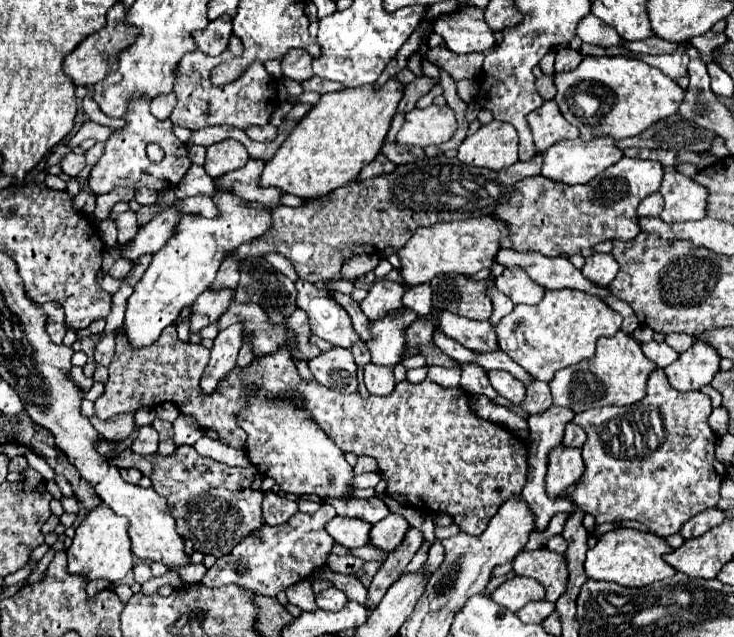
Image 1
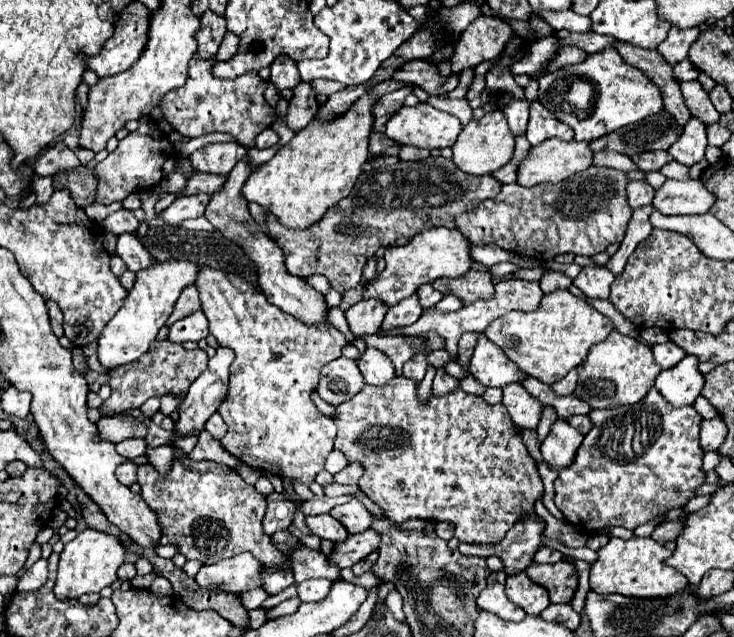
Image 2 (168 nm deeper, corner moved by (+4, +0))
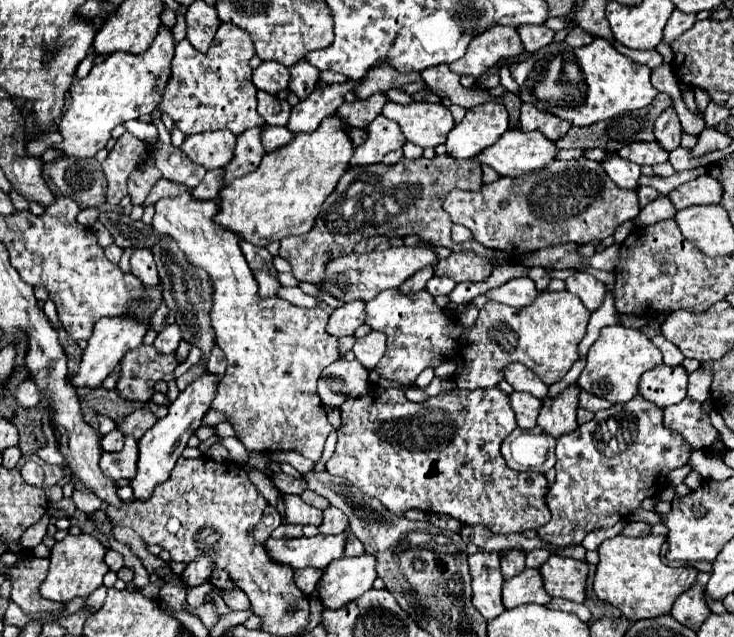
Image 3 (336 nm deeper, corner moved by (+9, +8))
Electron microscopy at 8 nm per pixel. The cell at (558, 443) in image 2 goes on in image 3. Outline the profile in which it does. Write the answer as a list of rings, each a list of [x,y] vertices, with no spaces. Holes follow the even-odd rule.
[[[576,385],[568,387],[560,397],[546,399],[542,403],[540,415],[538,415],[538,427],[552,435],[554,439],[560,439],[566,433],[572,433],[578,429],[576,423],[576,409],[578,409],[578,391]]]

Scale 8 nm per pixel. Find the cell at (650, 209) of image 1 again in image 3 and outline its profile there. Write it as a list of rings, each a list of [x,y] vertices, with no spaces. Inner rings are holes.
[[[612,155],[608,157],[606,161],[602,161],[606,173],[610,175],[610,179],[622,187],[622,189],[628,189],[628,191],[636,191],[638,189],[638,181],[640,181],[640,165],[632,163],[632,161],[626,161],[618,155]]]

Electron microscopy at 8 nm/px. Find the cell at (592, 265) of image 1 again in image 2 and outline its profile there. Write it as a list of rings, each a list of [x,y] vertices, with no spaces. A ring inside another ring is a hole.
[[[583,267],[579,277],[573,281],[585,297],[589,299],[609,299],[609,287],[613,283],[613,275],[605,267]]]

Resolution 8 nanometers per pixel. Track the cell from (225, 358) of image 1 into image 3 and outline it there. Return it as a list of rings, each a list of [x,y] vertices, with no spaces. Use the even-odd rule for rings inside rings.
[[[206,371],[200,375],[200,379],[192,381],[184,391],[180,391],[178,399],[168,407],[168,415],[164,419],[158,419],[154,427],[150,427],[144,437],[138,441],[140,447],[140,459],[138,459],[138,473],[130,481],[130,487],[134,489],[136,499],[148,499],[152,495],[152,489],[158,483],[164,483],[170,477],[170,471],[174,469],[176,459],[182,455],[188,437],[200,427],[202,417],[210,409],[212,399],[216,397],[216,387],[218,387],[218,375]]]

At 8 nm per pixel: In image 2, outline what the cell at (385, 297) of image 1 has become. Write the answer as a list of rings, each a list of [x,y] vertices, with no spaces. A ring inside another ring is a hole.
[[[365,299],[365,301],[355,303],[349,311],[345,311],[349,331],[355,337],[377,333],[381,329],[385,311],[387,311],[387,305],[381,303],[379,299]]]

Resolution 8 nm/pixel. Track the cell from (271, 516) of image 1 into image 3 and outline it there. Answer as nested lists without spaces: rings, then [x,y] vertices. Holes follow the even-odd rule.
[[[268,503],[268,511],[264,511],[262,521],[260,521],[260,523],[256,525],[256,529],[254,529],[254,539],[260,541],[260,543],[264,543],[264,541],[270,537],[270,533],[272,533],[280,523],[282,523],[282,517],[280,517],[278,511]]]

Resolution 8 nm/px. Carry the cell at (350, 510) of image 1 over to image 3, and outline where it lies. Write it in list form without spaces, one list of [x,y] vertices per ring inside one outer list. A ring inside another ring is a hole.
[[[334,505],[326,507],[324,509],[324,523],[320,525],[320,533],[338,535],[338,533],[344,533],[346,529],[348,529],[348,517]]]

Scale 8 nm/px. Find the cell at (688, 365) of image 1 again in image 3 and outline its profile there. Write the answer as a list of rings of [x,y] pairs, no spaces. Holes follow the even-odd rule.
[[[662,363],[642,375],[640,393],[658,407],[668,407],[680,403],[686,397],[686,385],[688,373],[682,365],[668,367]]]

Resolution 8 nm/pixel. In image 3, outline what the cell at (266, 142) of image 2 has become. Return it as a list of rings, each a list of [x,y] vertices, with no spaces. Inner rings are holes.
[[[266,125],[260,133],[260,139],[262,139],[262,145],[266,151],[274,151],[292,139],[292,131],[288,131],[288,127]]]

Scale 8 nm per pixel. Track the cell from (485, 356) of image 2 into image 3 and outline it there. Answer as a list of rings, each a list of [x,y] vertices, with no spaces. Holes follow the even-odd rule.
[[[510,363],[504,367],[504,379],[516,389],[516,391],[526,391],[542,399],[548,391],[548,387],[534,375],[534,371],[528,371],[522,363]]]

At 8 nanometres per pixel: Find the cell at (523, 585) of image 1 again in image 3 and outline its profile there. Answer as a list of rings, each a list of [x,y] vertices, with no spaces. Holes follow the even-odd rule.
[[[524,569],[522,573],[504,581],[502,601],[504,601],[506,609],[514,609],[522,603],[546,605],[546,603],[550,603],[550,599],[552,597],[544,591],[542,575],[536,569]]]

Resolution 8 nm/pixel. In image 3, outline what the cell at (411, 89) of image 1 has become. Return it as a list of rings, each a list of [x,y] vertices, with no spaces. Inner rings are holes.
[[[370,95],[368,99],[356,99],[352,103],[342,103],[340,111],[336,111],[340,117],[346,119],[350,127],[368,127],[368,123],[382,111],[382,107],[388,103],[386,95]]]

